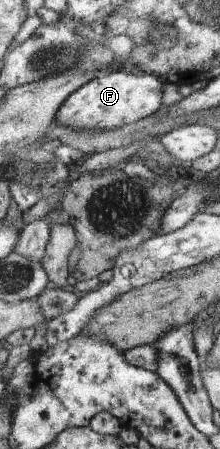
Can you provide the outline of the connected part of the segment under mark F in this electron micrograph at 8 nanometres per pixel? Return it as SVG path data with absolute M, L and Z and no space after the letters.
M121 68L99 76L72 93L60 107L56 121L76 130L114 130L155 115L163 105L164 81L155 74L131 75Z

